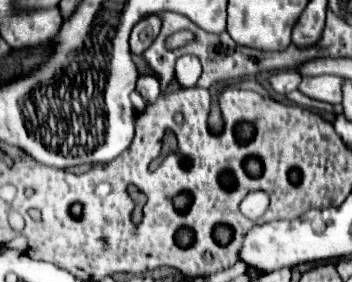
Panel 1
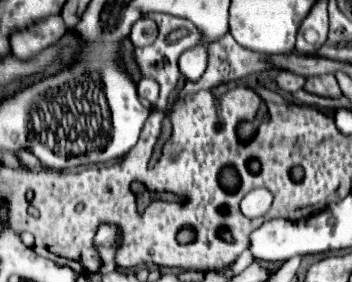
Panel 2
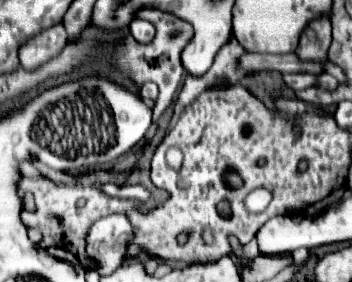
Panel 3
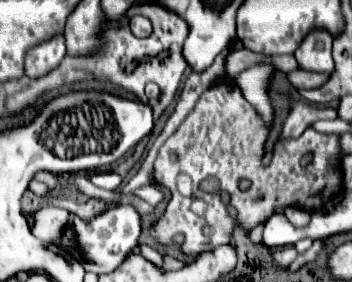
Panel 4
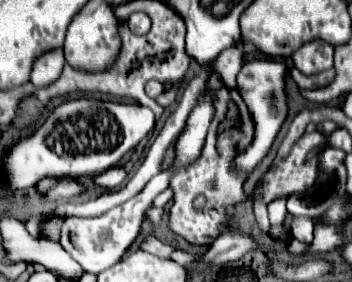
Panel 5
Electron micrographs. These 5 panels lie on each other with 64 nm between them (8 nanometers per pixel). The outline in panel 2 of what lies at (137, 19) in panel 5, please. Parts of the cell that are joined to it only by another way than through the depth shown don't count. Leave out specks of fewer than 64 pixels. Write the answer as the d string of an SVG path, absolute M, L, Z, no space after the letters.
M140 18L134 26L132 26L132 34L130 34L130 40L136 48L144 48L148 44L152 44L158 36L158 28L156 28L156 22L154 20L148 20L148 18Z

